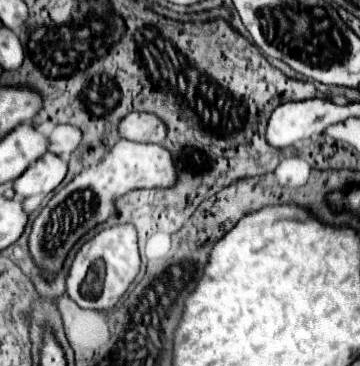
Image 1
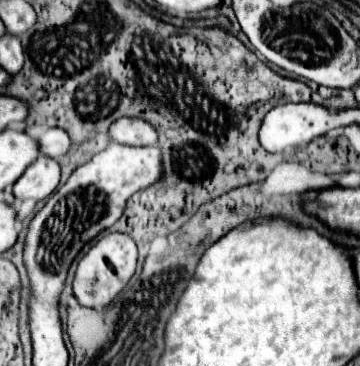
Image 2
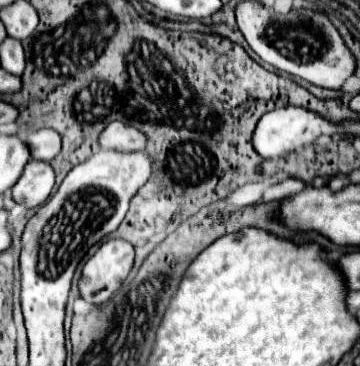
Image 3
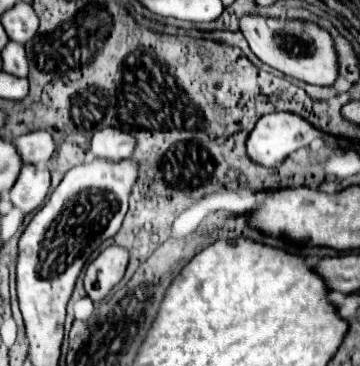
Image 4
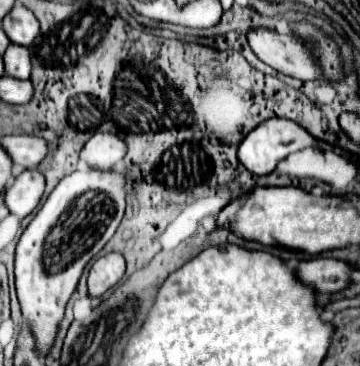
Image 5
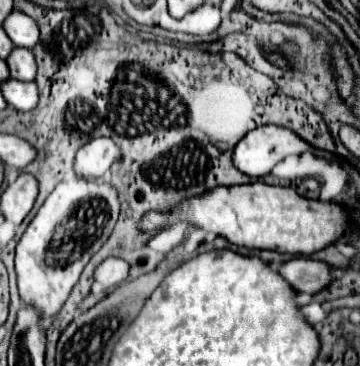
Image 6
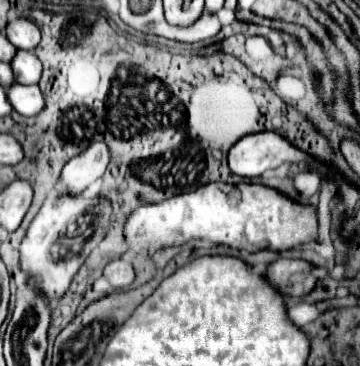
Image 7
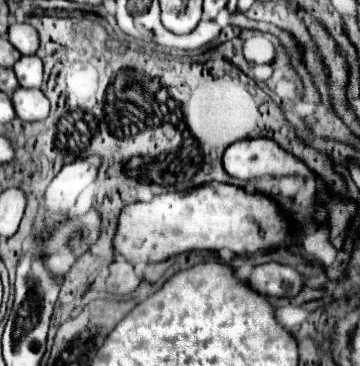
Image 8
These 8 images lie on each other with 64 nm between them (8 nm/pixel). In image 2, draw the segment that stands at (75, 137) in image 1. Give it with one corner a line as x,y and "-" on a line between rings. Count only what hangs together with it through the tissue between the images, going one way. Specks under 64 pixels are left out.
50,128
46,134
36,138
36,142
40,144
40,154
52,156
54,160
62,158
68,152
68,146
70,146
68,134
60,128

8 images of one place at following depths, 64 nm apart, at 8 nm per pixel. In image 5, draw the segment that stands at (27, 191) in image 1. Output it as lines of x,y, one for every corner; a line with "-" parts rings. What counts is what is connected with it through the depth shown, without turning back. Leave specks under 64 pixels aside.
24,170
6,190
4,202
10,214
26,218
40,202
44,192
44,176
38,170

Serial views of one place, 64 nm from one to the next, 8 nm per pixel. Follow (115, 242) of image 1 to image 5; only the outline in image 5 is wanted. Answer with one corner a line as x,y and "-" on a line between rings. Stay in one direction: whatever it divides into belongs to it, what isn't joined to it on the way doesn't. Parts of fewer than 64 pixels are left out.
110,252
92,264
90,274
88,274
88,286
90,290
106,292
122,280
124,272
126,272
124,256

